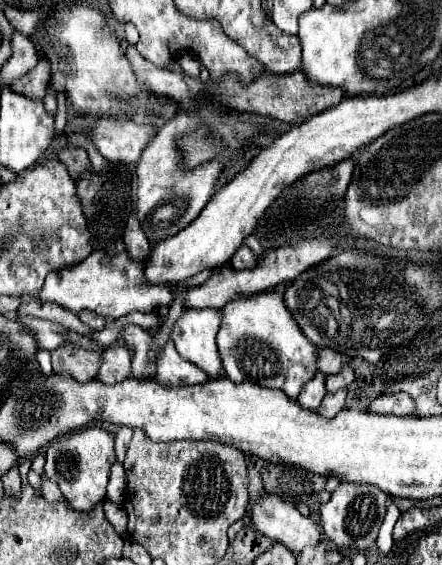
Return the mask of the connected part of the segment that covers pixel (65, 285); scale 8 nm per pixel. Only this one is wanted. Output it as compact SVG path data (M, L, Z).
M91 252L87 258L73 266L65 266L57 272L47 274L37 298L41 302L55 302L73 314L81 310L91 310L107 318L121 318L129 312L157 312L163 306L171 304L173 286L149 284L143 278L143 266L129 258L127 252L109 256L105 252Z

